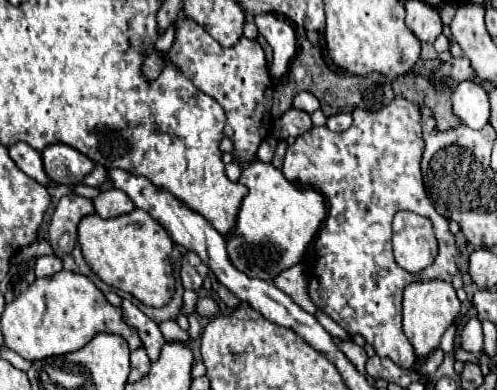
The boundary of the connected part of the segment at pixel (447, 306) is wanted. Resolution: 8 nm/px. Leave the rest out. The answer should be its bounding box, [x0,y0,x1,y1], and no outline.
[403,280,461,360]

